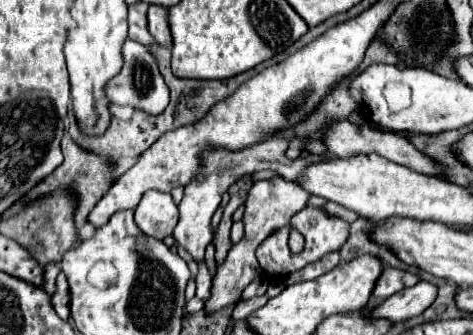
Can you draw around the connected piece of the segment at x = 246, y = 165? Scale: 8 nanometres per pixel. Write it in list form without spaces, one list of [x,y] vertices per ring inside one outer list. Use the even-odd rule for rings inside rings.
[[[271,138],[269,142],[259,142],[241,150],[227,150],[227,148],[217,148],[217,146],[209,146],[201,152],[201,164],[197,174],[191,178],[191,182],[185,186],[185,196],[179,204],[179,224],[173,232],[173,238],[199,262],[203,260],[205,254],[205,246],[213,240],[213,232],[211,232],[211,216],[215,214],[221,196],[229,190],[231,184],[235,184],[237,180],[241,180],[243,176],[249,176],[257,170],[275,170],[279,172],[283,178],[293,180],[295,178],[295,168],[293,168],[293,160],[289,160],[285,156],[285,150],[289,146],[289,140],[281,140],[281,138]]]

